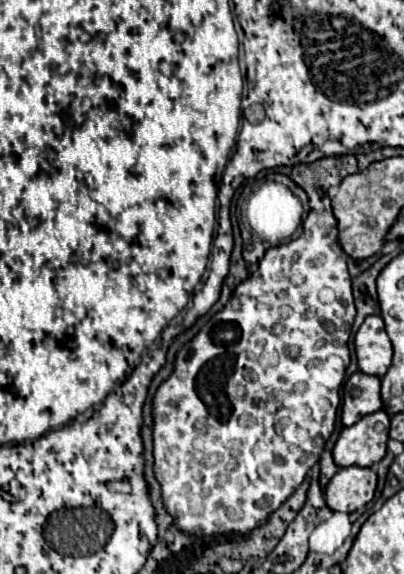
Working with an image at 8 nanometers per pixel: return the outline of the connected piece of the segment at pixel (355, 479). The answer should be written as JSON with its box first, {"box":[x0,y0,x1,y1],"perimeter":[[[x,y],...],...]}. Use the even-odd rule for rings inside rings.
{"box":[324,467,376,513],"perimeter":[[[344,467],[328,483],[324,497],[332,511],[352,513],[372,501],[376,491],[376,471],[364,467]]]}

